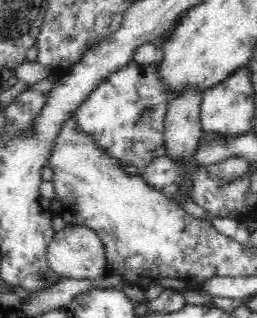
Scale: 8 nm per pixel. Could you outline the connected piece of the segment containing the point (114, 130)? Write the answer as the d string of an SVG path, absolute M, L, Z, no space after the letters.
M158 60L151 64L139 65L129 62L127 65L108 73L77 106L74 112L80 129L94 137L96 143L122 164L135 166L143 170L154 159L154 152L163 145L164 117L167 113L169 99L163 84L157 75Z

